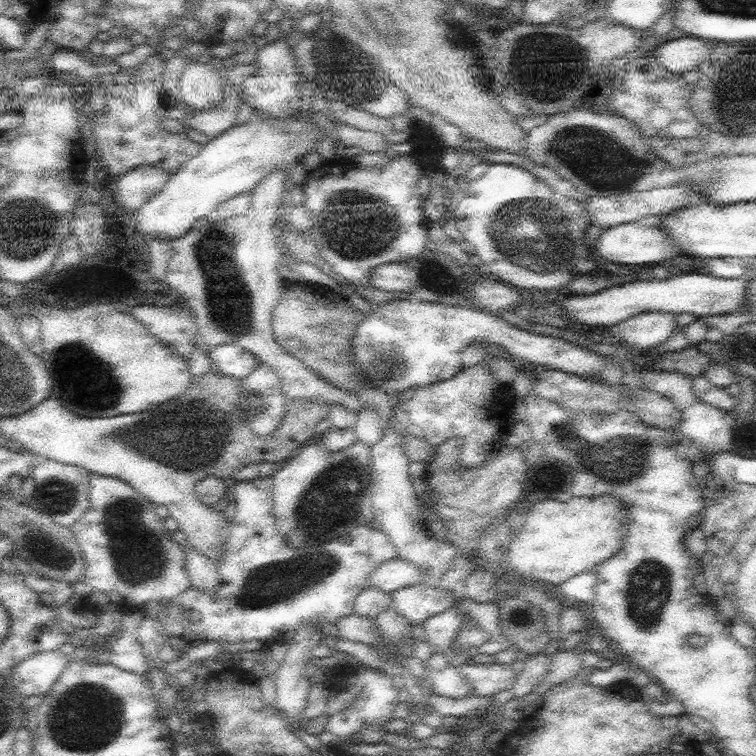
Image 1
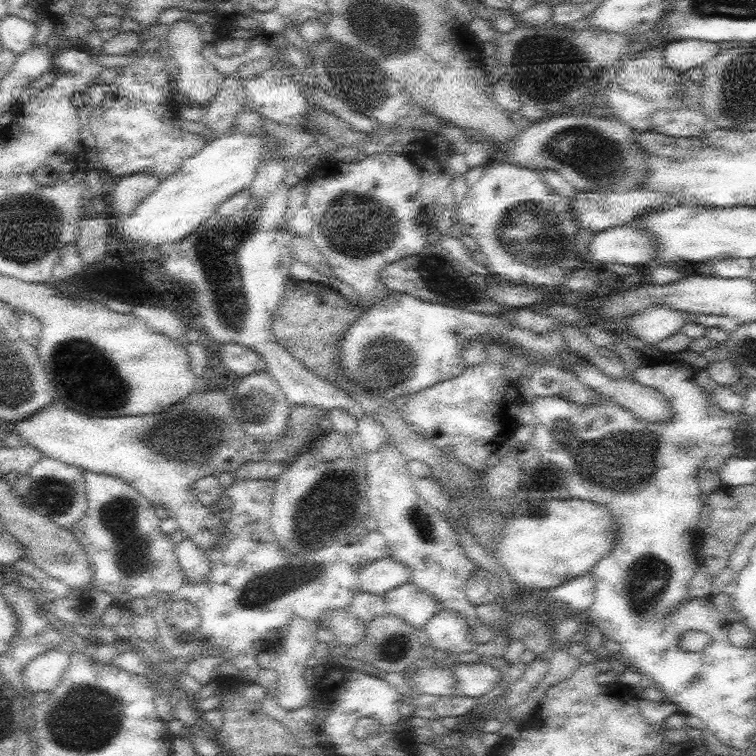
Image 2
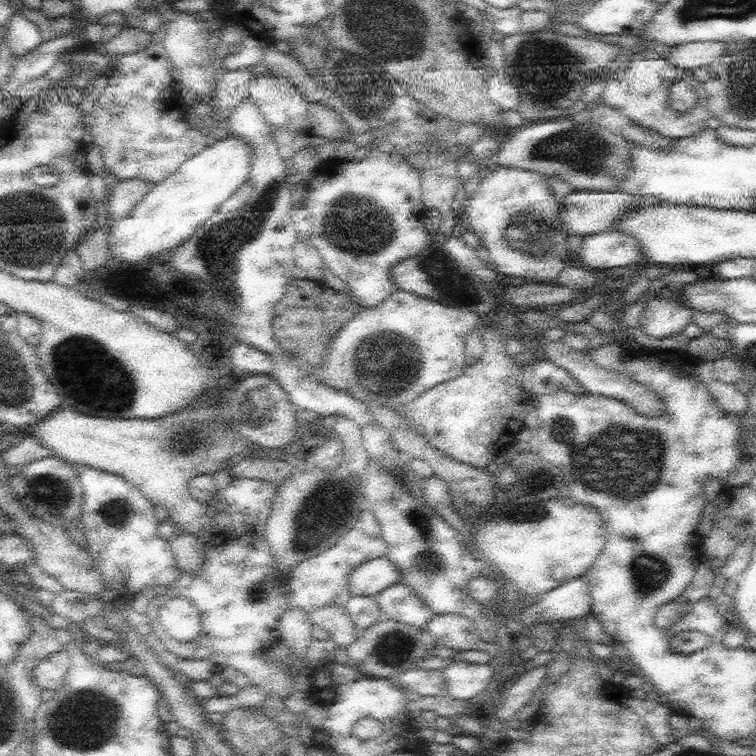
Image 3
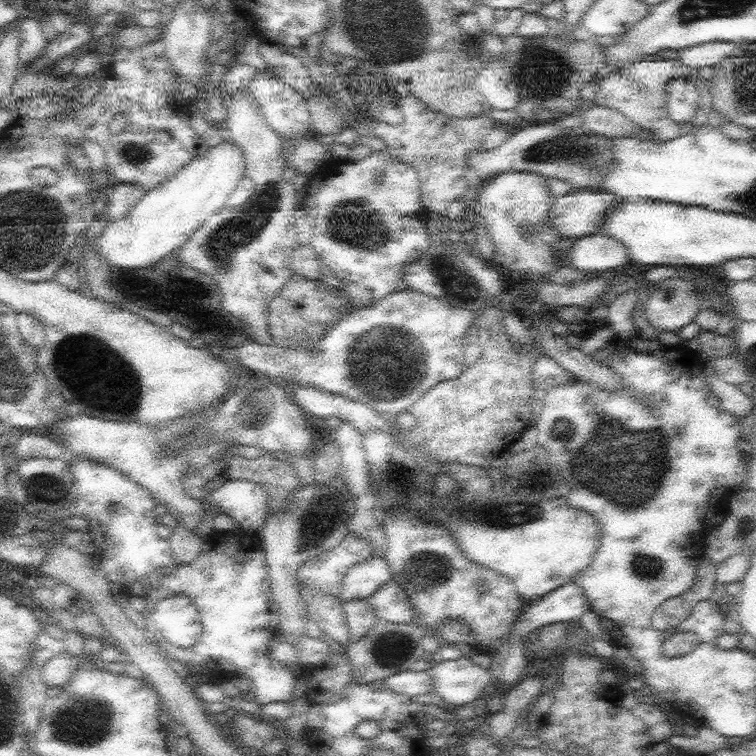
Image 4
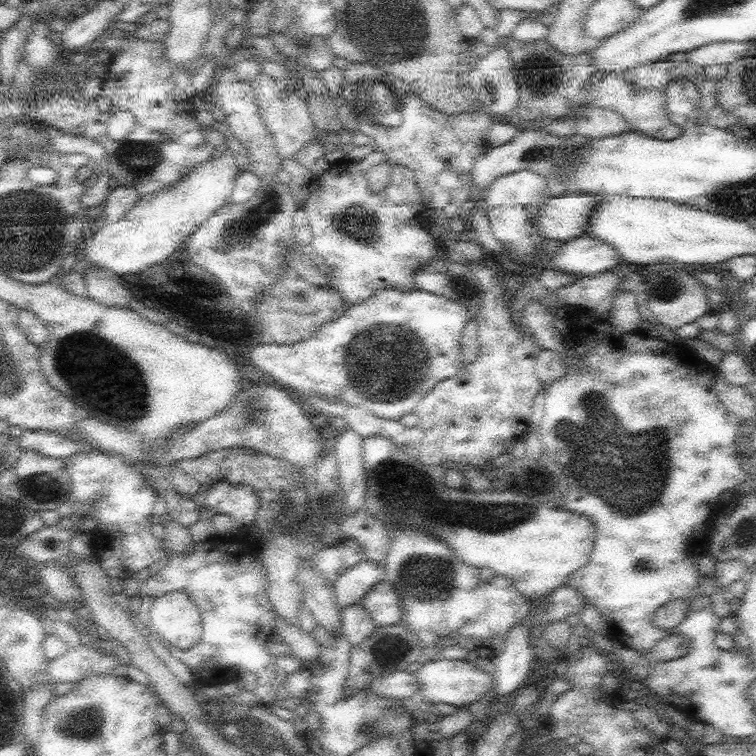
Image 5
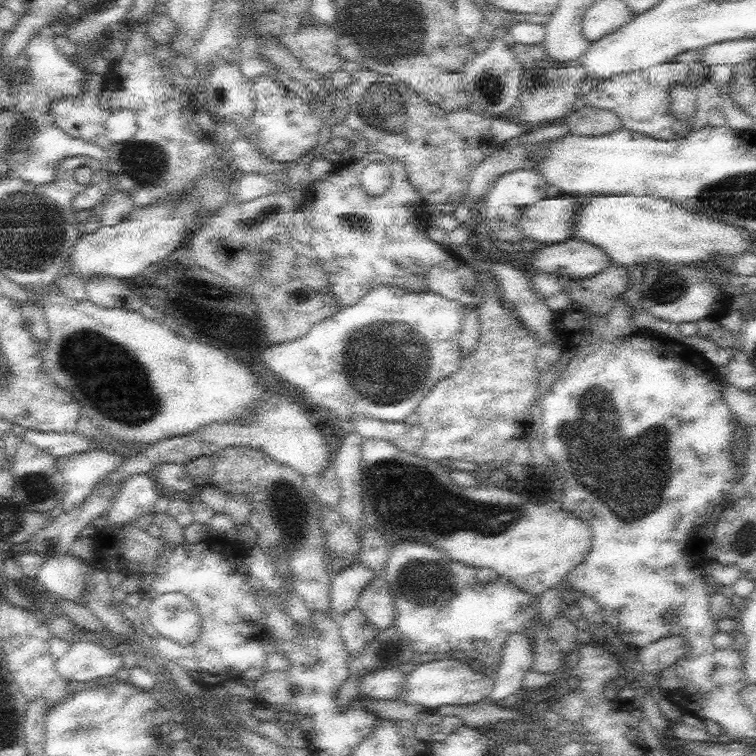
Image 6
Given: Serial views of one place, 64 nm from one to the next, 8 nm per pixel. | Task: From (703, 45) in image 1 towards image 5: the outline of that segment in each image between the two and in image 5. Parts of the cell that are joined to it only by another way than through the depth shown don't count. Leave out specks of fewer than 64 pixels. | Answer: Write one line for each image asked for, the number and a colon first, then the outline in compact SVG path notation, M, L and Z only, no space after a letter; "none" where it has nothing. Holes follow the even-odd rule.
2: M681 40L667 44L663 52L663 60L669 68L687 74L691 68L701 68L705 62L709 62L713 56L719 54L721 44L709 44L701 40Z
3: M693 42L693 44L683 44L671 50L669 60L679 68L679 70L687 70L693 72L699 66L709 66L711 62L719 60L725 52L725 46L729 44L705 44L705 42Z
4: M713 42L713 44L691 46L691 48L679 52L679 62L681 62L681 66L687 68L687 72L693 72L693 70L699 70L703 66L711 66L711 64L723 62L725 58L743 54L737 48L739 46L733 44L733 42Z
5: M721 42L721 44L709 44L701 46L693 52L687 52L689 62L699 64L699 66L711 66L711 64L721 64L727 66L729 62L735 62L739 58L749 58L755 50L749 50L749 42Z

